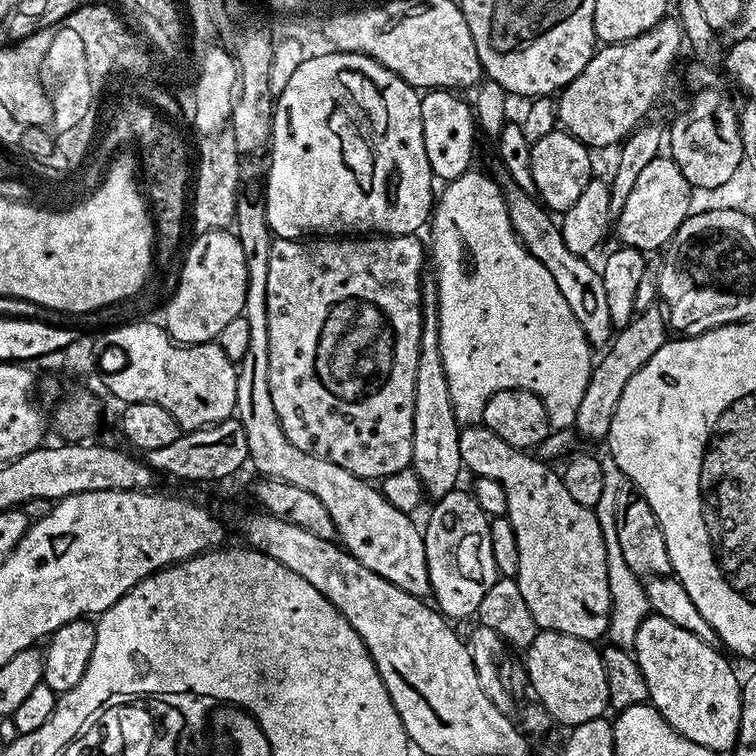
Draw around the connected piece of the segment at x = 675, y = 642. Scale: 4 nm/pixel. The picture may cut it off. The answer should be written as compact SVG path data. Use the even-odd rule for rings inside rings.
M655 614L647 616L642 626L638 626L634 655L642 674L646 674L648 699L652 707L662 714L662 718L666 718L669 726L698 746L706 746L717 754L731 753L736 746L740 730L742 680L741 677L736 677L731 662L727 660L729 657L719 647L707 644L689 630L684 630L669 619Z

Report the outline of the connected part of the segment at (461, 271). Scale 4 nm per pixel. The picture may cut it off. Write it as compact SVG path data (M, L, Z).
M469 170L464 172L458 178L447 181L443 185L444 193L439 193L438 199L435 201L432 209L432 215L430 217L430 229L432 228L432 244L430 240L430 260L436 263L437 272L434 273L434 279L436 282L436 303L438 305L438 319L440 321L440 349L442 350L442 358L444 359L444 365L446 366L446 382L450 386L450 402L454 406L454 414L456 420L462 426L476 426L483 421L484 411L486 410L486 402L490 398L494 398L494 394L498 394L502 390L530 390L530 394L534 394L539 400L546 406L548 411L548 422L553 429L558 428L571 428L576 423L578 418L578 406L582 406L582 396L586 394L586 382L590 382L590 374L592 373L592 366L594 363L594 348L588 343L586 334L583 333L582 326L578 324L578 319L574 318L574 314L571 313L570 306L566 304L566 300L563 298L562 293L558 290L558 285L554 282L554 278L551 276L549 270L538 262L537 258L534 258L533 254L527 252L527 250L520 243L519 238L516 236L516 232L512 229L512 223L510 222L510 214L508 213L508 203L504 201L504 195L500 189L499 184L496 183L495 175L489 174L488 176L484 172L476 172L477 170Z

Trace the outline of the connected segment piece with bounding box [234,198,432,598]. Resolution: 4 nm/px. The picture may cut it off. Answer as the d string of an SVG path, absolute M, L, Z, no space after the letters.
M259 199L236 201L236 219L234 231L238 242L242 246L242 254L246 257L246 302L243 315L246 322L250 322L250 343L246 345L246 354L238 361L236 370L236 410L235 419L242 422L242 430L246 430L246 446L251 467L260 471L264 478L278 478L278 482L290 482L307 490L322 501L330 519L334 521L336 535L345 552L349 552L366 570L374 570L378 578L386 578L386 582L394 582L406 594L424 598L431 593L430 574L427 573L426 546L421 525L412 521L409 513L397 510L386 502L383 491L375 483L363 480L360 476L350 474L350 470L342 470L342 466L330 462L326 458L318 458L306 454L306 450L298 450L290 438L286 438L286 430L282 430L278 414L274 411L274 402L270 399L270 338L268 337L268 323L266 322L266 278L270 271L270 246L274 239L268 228L268 219L264 213L263 203Z

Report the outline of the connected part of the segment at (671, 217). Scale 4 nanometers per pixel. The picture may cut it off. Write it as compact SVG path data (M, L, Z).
M659 154L652 162L643 167L639 172L638 180L626 200L626 206L622 214L614 222L614 236L621 245L636 248L639 252L651 254L659 253L667 245L668 239L682 226L682 222L693 211L692 184L678 170L678 166L672 161L671 155Z

